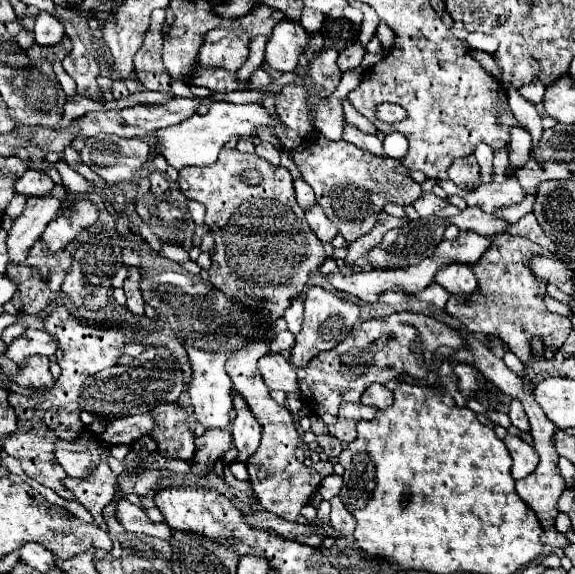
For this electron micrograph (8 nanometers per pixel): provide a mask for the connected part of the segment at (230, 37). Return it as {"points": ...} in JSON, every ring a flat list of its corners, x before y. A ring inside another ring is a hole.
{"points":[[215,28,205,36,205,44,201,46,201,64,205,66,221,66,229,70,239,70,249,56,249,38,241,36,241,32,223,32]]}

